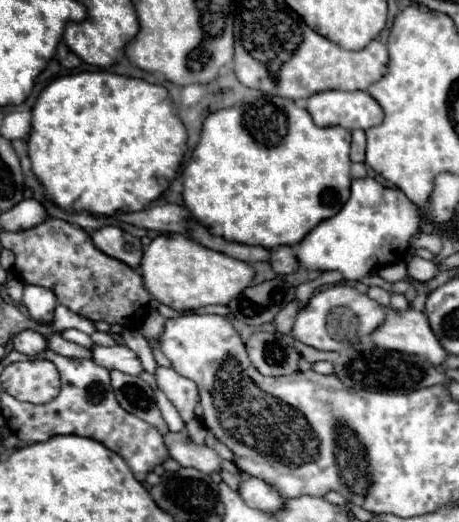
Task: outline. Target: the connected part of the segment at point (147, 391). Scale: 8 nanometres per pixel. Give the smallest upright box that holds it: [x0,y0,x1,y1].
[111,370,169,434]

